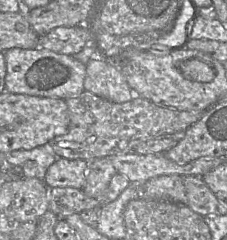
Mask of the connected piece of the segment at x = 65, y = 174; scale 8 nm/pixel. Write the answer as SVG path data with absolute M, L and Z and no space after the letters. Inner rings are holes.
M58 158L49 168L44 177L44 183L49 188L73 187L82 189L87 173L88 162L83 159L70 160Z

